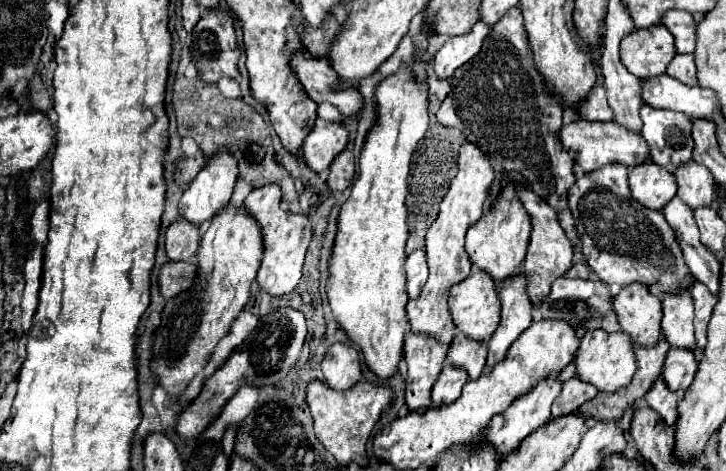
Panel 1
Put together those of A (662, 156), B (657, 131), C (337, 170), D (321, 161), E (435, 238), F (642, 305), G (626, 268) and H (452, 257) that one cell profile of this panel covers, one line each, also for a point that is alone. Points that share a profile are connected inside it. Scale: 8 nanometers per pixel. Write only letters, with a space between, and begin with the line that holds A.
A B
C
D
E H
F
G

